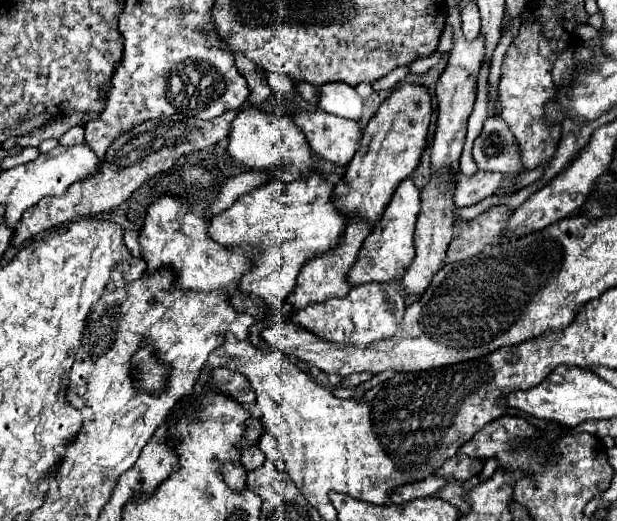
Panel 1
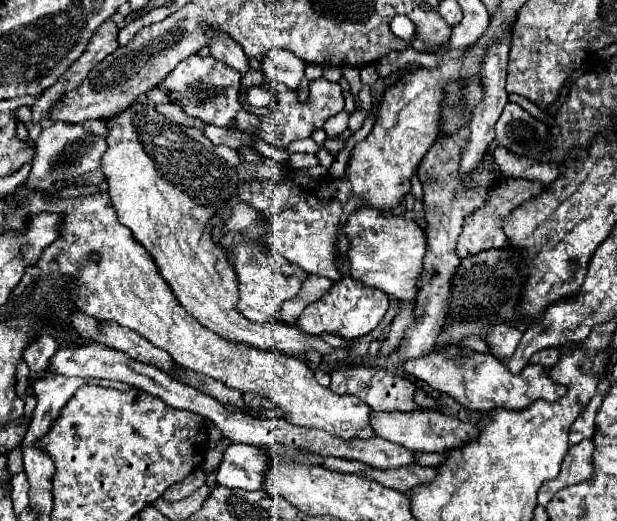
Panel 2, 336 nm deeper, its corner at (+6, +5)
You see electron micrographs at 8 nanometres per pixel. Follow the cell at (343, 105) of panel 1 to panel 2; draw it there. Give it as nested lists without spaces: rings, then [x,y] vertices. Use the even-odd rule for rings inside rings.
[[[270,49],[262,59],[262,71],[274,79],[284,83],[286,87],[298,91],[300,81],[304,77],[306,63],[284,49]]]

